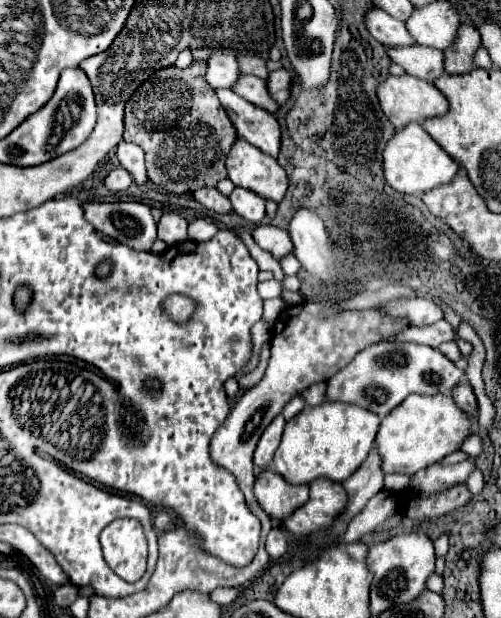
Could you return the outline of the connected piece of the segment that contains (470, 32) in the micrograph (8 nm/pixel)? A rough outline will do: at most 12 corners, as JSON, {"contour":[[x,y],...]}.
{"contour":[[472,26],[458,30],[458,40],[444,52],[448,74],[474,70],[480,34]]}

